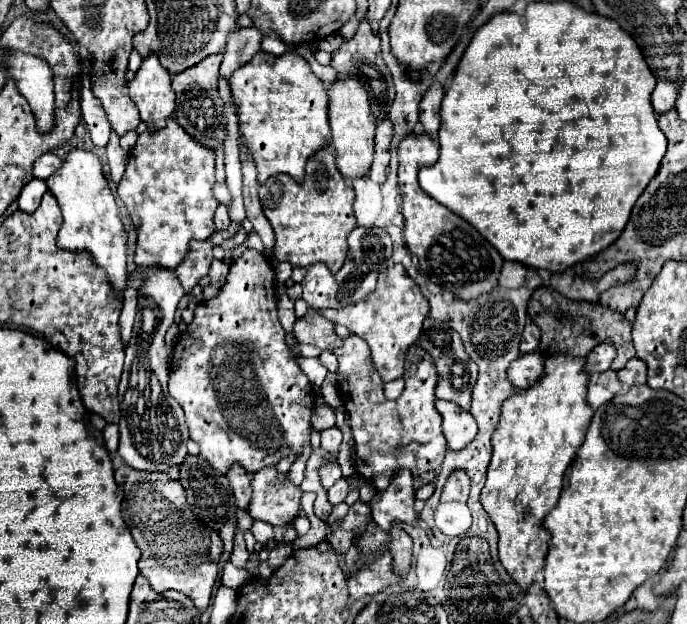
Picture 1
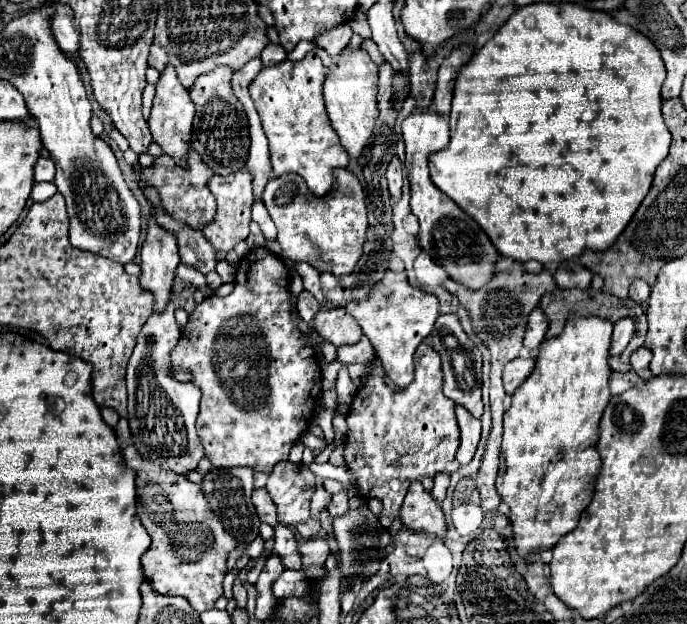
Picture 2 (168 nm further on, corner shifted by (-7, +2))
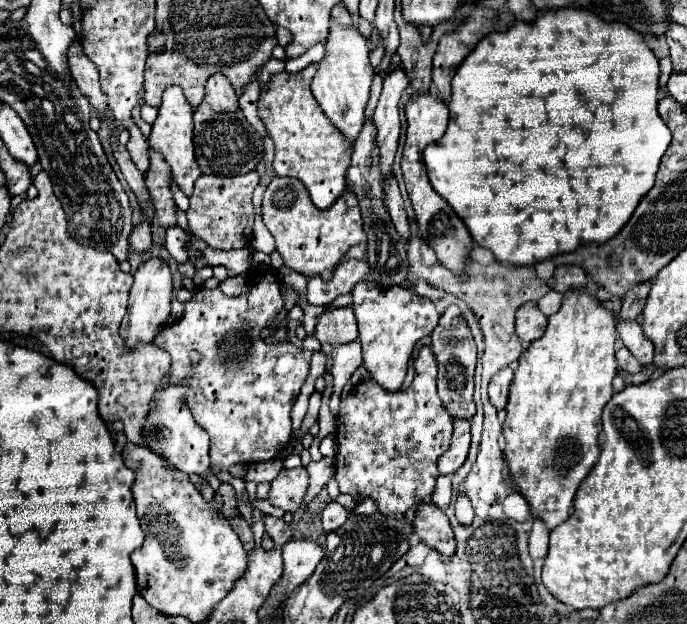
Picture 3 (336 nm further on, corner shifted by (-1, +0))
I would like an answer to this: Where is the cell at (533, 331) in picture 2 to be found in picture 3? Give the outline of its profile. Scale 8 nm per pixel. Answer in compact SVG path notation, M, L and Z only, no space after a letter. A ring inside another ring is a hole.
M527 302L517 310L517 336L523 344L537 340L547 328L547 316L537 308L535 302Z

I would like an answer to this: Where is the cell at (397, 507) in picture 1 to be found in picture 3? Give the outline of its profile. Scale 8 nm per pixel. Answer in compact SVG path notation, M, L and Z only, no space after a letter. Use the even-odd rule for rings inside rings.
M421 502L415 506L413 532L421 542L429 544L437 552L451 556L455 554L455 538L449 526L449 520L443 510L439 510L433 502Z

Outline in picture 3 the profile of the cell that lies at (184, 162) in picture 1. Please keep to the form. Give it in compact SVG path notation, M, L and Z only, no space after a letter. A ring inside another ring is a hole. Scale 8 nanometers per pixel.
M149 258L141 262L135 272L135 282L129 292L127 314L121 324L121 336L125 336L129 346L135 346L137 342L153 342L155 330L169 318L171 298L173 298L173 282L171 282L171 270L167 260Z

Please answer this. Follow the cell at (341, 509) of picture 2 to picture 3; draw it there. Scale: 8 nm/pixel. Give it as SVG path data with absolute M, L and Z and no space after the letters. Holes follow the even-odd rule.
M329 502L329 504L323 508L323 512L321 512L321 524L323 524L323 530L325 530L325 532L337 530L337 528L347 520L347 516L349 516L349 512L347 512L341 504Z

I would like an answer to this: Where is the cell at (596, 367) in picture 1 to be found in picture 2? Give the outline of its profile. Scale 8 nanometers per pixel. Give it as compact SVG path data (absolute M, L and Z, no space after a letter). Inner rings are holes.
M621 318L619 322L615 322L613 342L611 342L611 356L619 356L627 348L633 332L635 332L633 318Z

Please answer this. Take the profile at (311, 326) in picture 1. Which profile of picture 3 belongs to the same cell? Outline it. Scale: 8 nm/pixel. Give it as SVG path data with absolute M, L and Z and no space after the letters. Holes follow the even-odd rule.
M347 306L323 312L315 328L315 338L321 344L333 344L333 346L357 340L357 322L353 310Z

